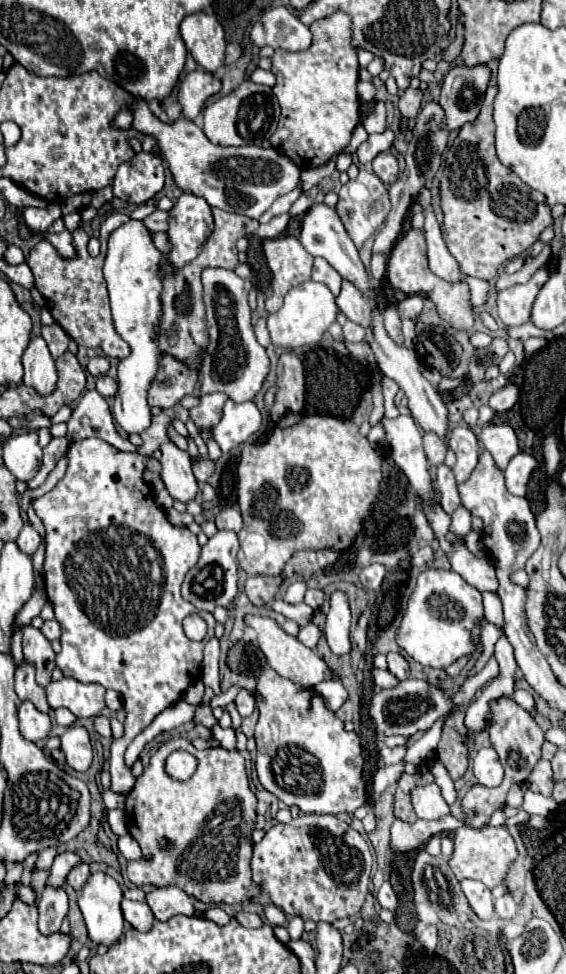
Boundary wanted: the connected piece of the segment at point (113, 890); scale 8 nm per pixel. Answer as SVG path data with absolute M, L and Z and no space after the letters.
M96 872L88 878L78 896L78 906L86 922L88 938L94 944L112 946L124 928L120 910L122 890L114 878L104 872Z

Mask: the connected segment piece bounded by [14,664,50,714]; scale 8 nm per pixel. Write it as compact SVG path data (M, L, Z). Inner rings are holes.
M20 664L20 668L16 668L16 694L22 702L32 702L40 712L48 714L50 712L50 704L46 702L46 692L42 686L36 686L34 680L34 670L28 664Z

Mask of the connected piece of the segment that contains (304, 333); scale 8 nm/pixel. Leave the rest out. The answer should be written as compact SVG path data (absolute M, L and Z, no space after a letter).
M308 280L300 286L294 286L286 294L284 306L276 314L268 316L268 330L270 330L272 344L282 350L296 350L300 346L314 346L322 340L322 334L336 320L336 314L338 314L336 300L324 284Z

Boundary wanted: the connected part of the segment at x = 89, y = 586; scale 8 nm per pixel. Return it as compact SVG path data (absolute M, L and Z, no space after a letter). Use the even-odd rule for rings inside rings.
M84 438L80 442L76 442L76 446L70 446L68 450L68 470L64 474L64 478L56 484L54 490L50 490L48 494L36 498L34 502L34 510L38 514L38 518L42 520L44 524L44 582L46 582L46 594L48 594L48 602L52 604L54 608L54 616L56 620L60 622L62 626L62 634L60 634L60 646L62 650L56 654L56 668L60 668L60 672L66 676L66 678L74 678L74 680L80 680L80 682L98 682L106 688L114 688L122 694L122 700L124 700L124 708L128 712L126 716L126 722L124 722L124 736L120 740L114 740L112 742L112 756L110 756L110 774L112 774L112 792L116 794L128 794L136 782L136 778L132 776L132 770L124 764L124 752L128 748L128 744L134 740L134 736L144 730L164 708L176 704L184 690L194 684L198 678L200 678L200 664L202 664L202 650L204 650L204 644L214 636L214 616L210 612L204 612L200 608L196 608L192 602L184 600L182 594L180 594L180 586L182 586L182 580L186 576L186 572L198 562L198 556L200 556L200 546L198 546L198 540L196 536L188 530L188 528L178 528L178 526L172 526L166 518L166 512L160 510L160 506L154 502L154 496L152 496L152 490L144 484L142 480L142 474L144 474L144 458L138 454L138 452L120 452L116 448L112 448L108 442L104 442L102 438ZM190 612L198 612L206 624L208 624L208 634L204 640L200 642L194 642L190 640L184 630L182 630L182 620L184 616L188 616Z

